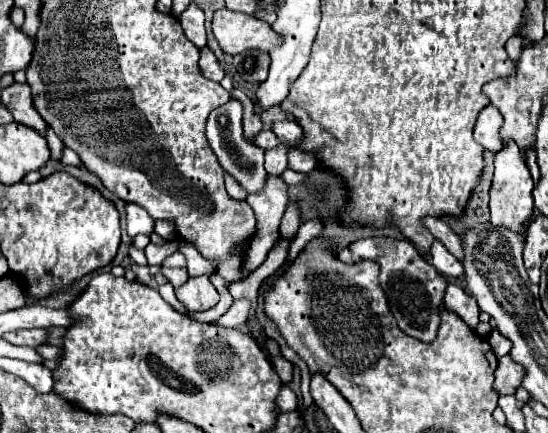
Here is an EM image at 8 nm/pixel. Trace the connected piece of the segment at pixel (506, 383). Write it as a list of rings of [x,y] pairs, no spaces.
[[[505,355],[499,359],[499,367],[495,371],[495,389],[503,393],[515,393],[521,387],[521,379],[525,377],[525,371],[521,371],[519,363],[513,363],[511,355]]]

